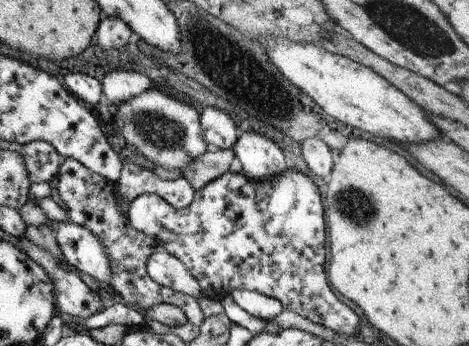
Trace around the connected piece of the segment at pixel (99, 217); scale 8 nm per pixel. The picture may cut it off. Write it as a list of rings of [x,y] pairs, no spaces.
[[[64,158],[59,164],[55,176],[57,178],[55,189],[57,189],[61,203],[65,205],[66,221],[90,231],[102,245],[102,251],[106,255],[110,271],[107,284],[111,292],[137,310],[145,310],[159,304],[173,304],[182,309],[188,321],[197,325],[198,328],[204,318],[197,306],[196,299],[157,285],[147,275],[146,261],[149,255],[158,248],[157,243],[143,233],[135,231],[116,204],[116,201],[119,200],[120,204],[128,205],[138,195],[155,194],[164,198],[174,208],[184,208],[191,203],[194,194],[193,186],[188,183],[187,179],[180,175],[175,180],[161,180],[150,170],[123,162],[117,181],[112,182],[89,171],[73,158]]]

